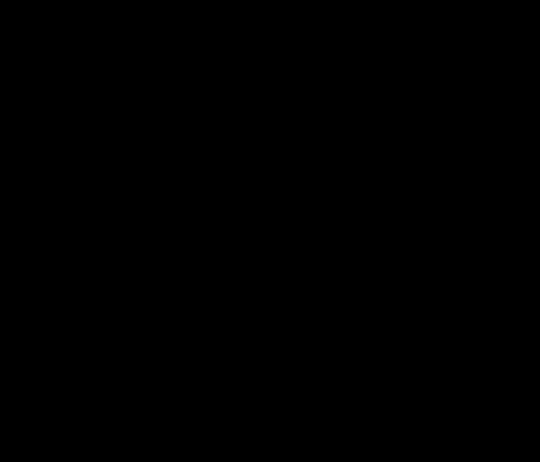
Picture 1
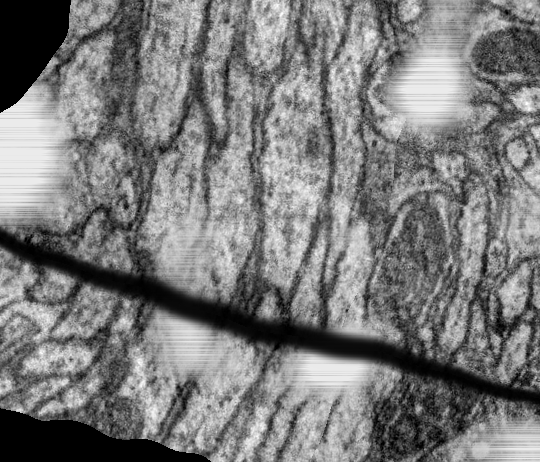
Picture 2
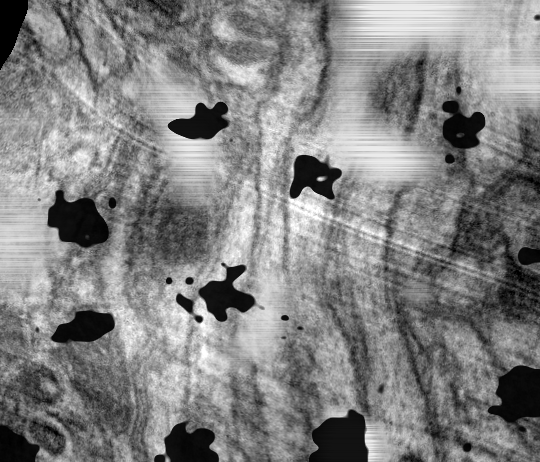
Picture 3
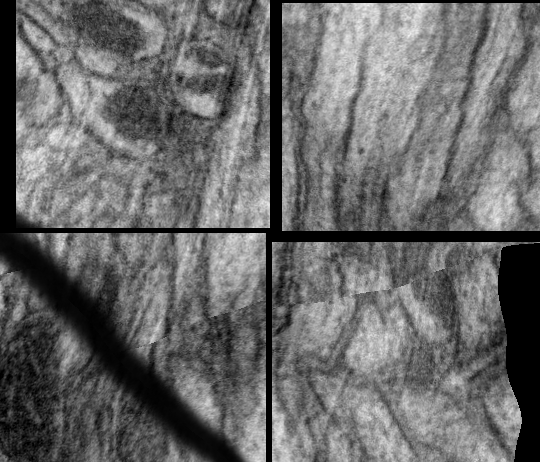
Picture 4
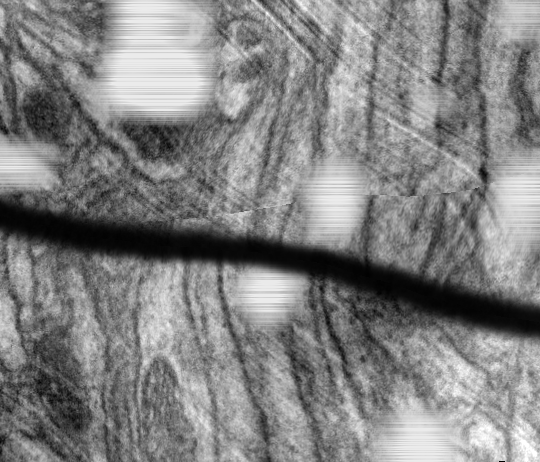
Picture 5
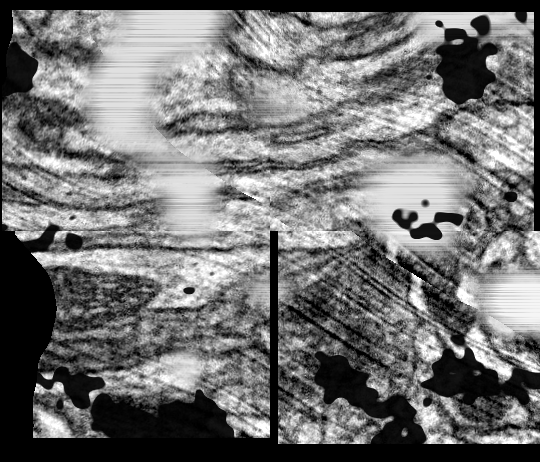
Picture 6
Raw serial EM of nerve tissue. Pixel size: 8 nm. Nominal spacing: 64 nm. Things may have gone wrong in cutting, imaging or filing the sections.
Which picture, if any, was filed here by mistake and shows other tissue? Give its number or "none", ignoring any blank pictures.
none

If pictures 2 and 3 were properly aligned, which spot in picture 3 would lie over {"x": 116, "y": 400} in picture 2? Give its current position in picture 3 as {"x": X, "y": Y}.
{"x": 420, "y": 454}

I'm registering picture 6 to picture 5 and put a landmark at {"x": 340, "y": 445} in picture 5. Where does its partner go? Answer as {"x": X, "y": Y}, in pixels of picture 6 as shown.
{"x": 37, "y": 184}

